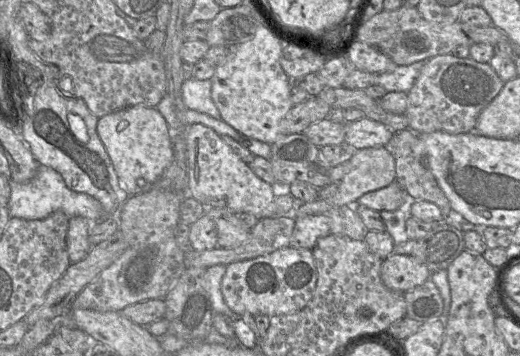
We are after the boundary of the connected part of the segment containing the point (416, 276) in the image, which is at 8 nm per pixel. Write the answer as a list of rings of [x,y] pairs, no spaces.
[[[392,253],[383,260],[380,276],[387,288],[406,293],[423,284],[431,274],[427,266],[412,255]]]

